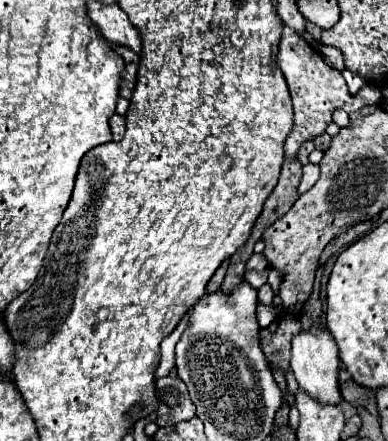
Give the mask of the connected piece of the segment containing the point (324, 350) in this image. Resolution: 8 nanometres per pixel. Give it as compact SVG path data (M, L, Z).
M317 326L309 328L307 332L299 332L293 338L293 354L291 354L291 370L301 390L309 392L309 396L323 404L339 404L341 390L339 390L339 354L333 336Z

